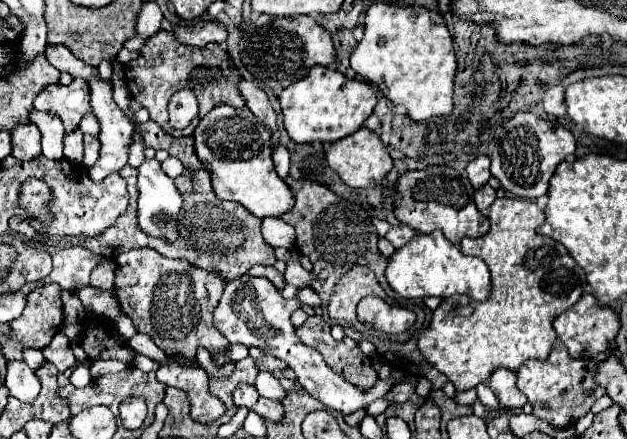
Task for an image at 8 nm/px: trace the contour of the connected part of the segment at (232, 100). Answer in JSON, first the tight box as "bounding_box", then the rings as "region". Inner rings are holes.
{"bounding_box":[124,30,244,138],"region":[[[160,30],[158,34],[146,40],[144,48],[140,50],[140,56],[124,66],[124,74],[126,74],[126,86],[130,90],[130,96],[150,112],[150,120],[154,120],[166,134],[176,138],[190,136],[198,120],[202,120],[218,104],[230,104],[236,108],[244,106],[244,100],[236,90],[236,78],[240,78],[238,70],[232,68],[228,52],[220,48],[220,44],[208,44],[200,50],[192,50],[192,46],[180,46],[180,42],[176,42],[172,32]],[[200,64],[212,64],[212,66],[206,68]],[[182,88],[190,88],[194,92],[200,104],[200,112],[184,130],[172,130],[168,124],[166,106],[170,96]]]}

